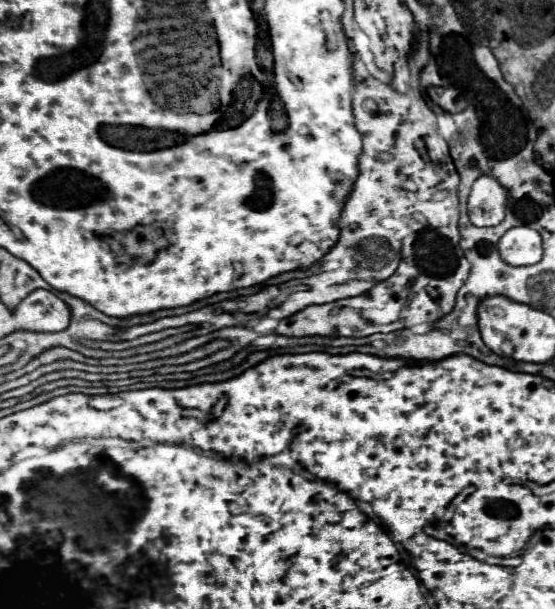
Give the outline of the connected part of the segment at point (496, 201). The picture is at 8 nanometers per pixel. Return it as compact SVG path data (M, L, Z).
M479 177L469 195L469 217L477 227L499 225L505 217L507 191L493 177Z

